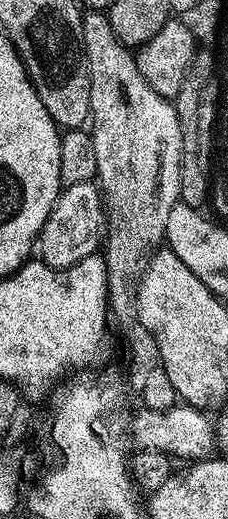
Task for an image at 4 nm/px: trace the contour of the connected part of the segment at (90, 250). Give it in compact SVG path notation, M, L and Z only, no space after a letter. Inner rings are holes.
M98 184L62 186L61 195L55 201L43 229L37 234L35 251L40 262L58 269L70 267L83 261L83 257L98 254L106 230L105 205Z

